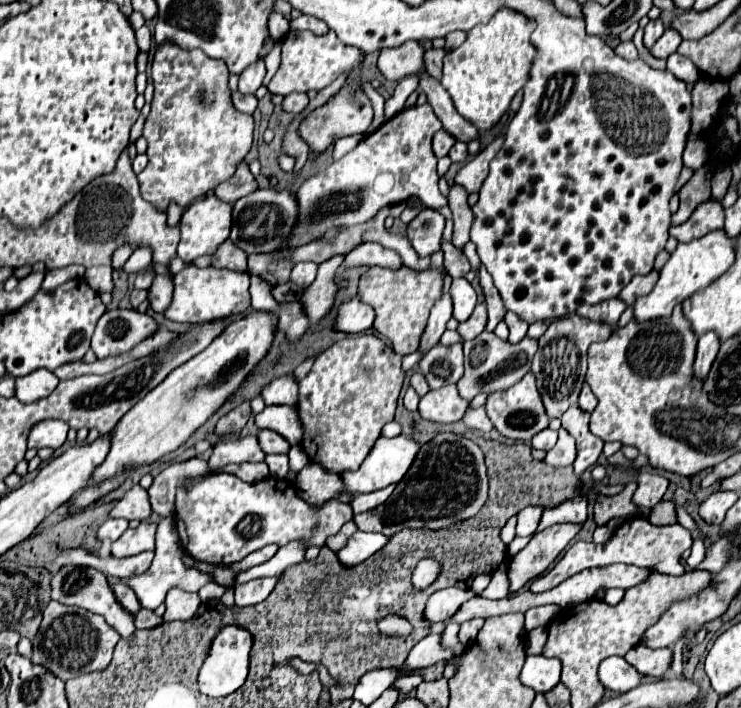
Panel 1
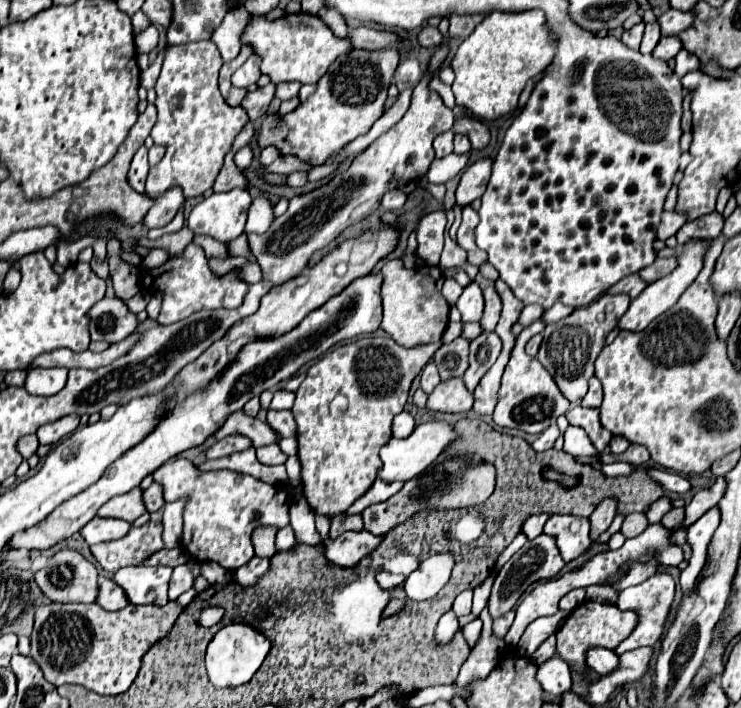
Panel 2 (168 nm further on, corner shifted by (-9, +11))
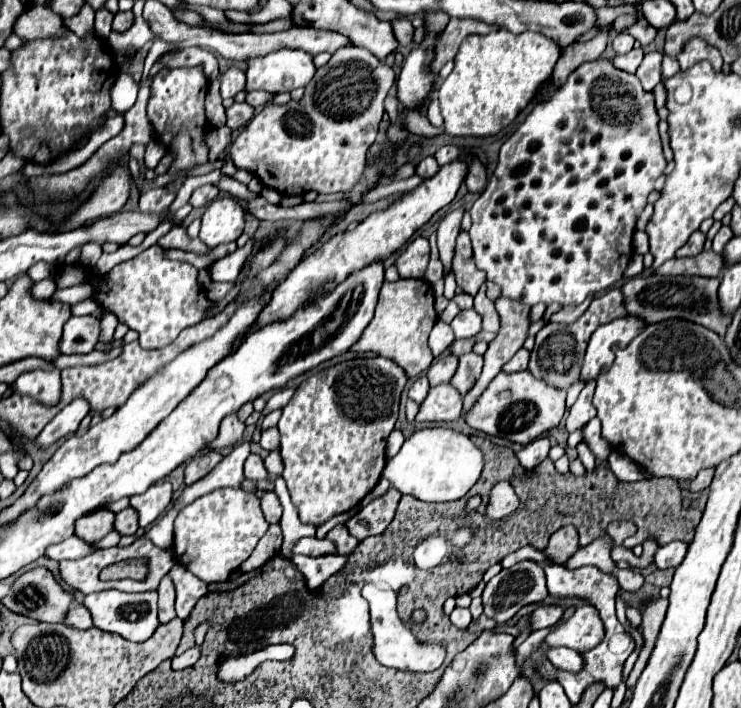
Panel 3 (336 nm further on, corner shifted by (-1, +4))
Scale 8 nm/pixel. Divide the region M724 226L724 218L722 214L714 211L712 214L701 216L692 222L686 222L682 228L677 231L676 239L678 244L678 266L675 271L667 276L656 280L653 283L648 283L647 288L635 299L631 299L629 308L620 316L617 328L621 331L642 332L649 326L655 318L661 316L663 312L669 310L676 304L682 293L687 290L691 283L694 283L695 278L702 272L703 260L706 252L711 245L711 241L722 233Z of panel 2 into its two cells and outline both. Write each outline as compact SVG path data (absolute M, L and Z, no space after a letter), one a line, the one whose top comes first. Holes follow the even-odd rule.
M714 211L712 214L701 216L692 222L686 222L677 231L676 239L678 248L683 247L691 240L713 241L722 233L724 218L722 214Z
M691 240L684 244L683 247L678 248L678 266L675 271L660 278L660 280L648 283L647 288L644 288L637 298L631 299L629 308L619 318L618 325L616 325L617 328L621 331L642 332L655 318L661 316L666 310L671 309L689 285L694 283L699 272L702 272L703 260L709 245L711 245L711 241Z

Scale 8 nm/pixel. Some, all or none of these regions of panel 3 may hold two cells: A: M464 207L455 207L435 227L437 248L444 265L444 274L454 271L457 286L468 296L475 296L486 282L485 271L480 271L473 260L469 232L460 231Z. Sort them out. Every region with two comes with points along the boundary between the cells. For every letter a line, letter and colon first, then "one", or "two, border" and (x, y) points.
A: two, border (460, 231), (454, 242), (451, 268)

